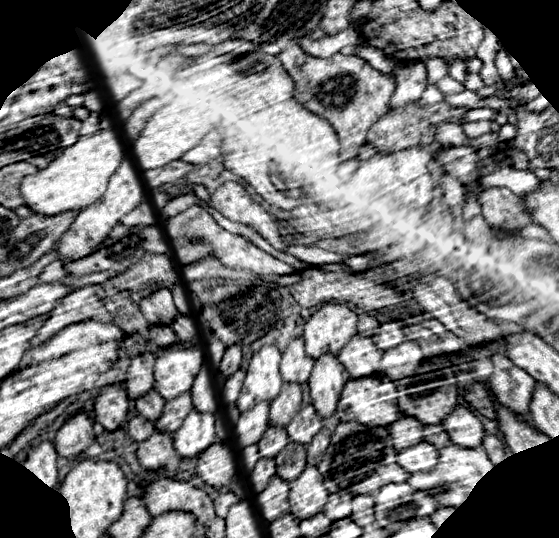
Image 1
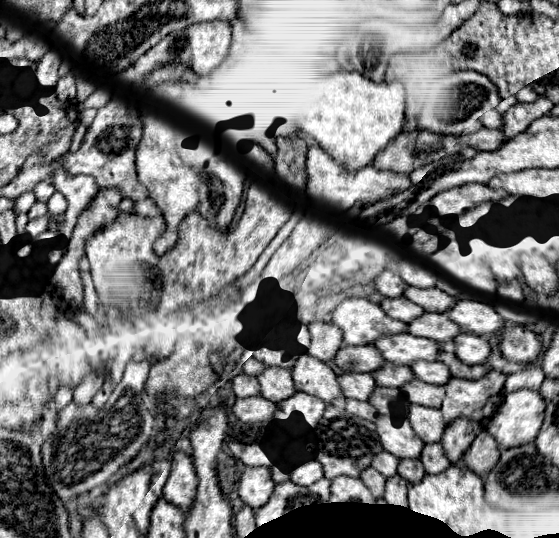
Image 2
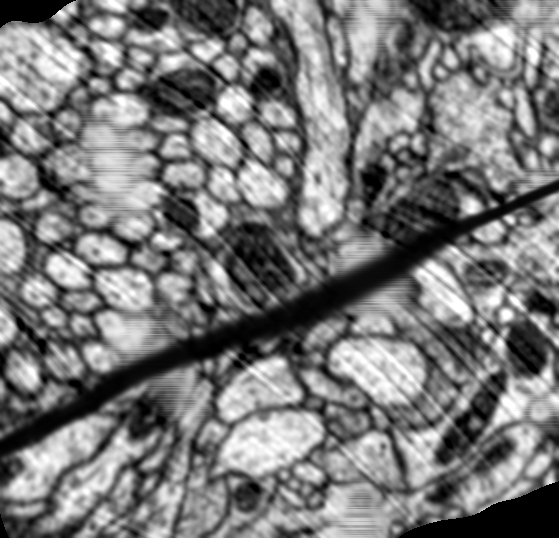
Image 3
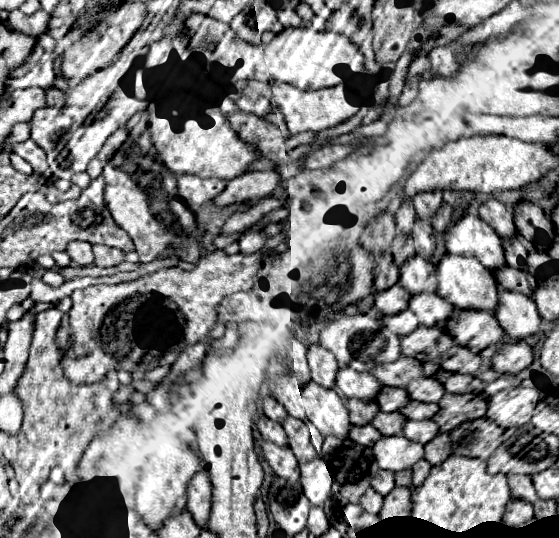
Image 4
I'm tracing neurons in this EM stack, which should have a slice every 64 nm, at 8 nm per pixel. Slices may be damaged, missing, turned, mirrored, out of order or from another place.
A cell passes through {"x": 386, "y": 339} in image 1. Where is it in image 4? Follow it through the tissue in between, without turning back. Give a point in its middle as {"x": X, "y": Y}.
{"x": 267, "y": 429}

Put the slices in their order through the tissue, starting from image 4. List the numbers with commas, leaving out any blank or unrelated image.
4, 3, 2, 1

